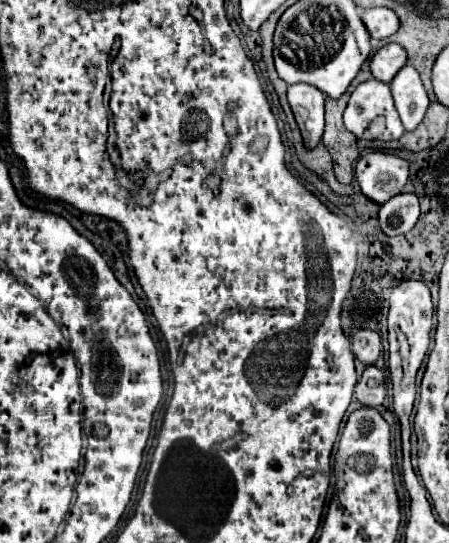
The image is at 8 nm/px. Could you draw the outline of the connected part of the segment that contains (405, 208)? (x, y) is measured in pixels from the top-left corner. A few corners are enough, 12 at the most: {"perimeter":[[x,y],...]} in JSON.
{"perimeter":[[414,193],[382,203],[380,229],[388,237],[408,233],[420,217]]}

